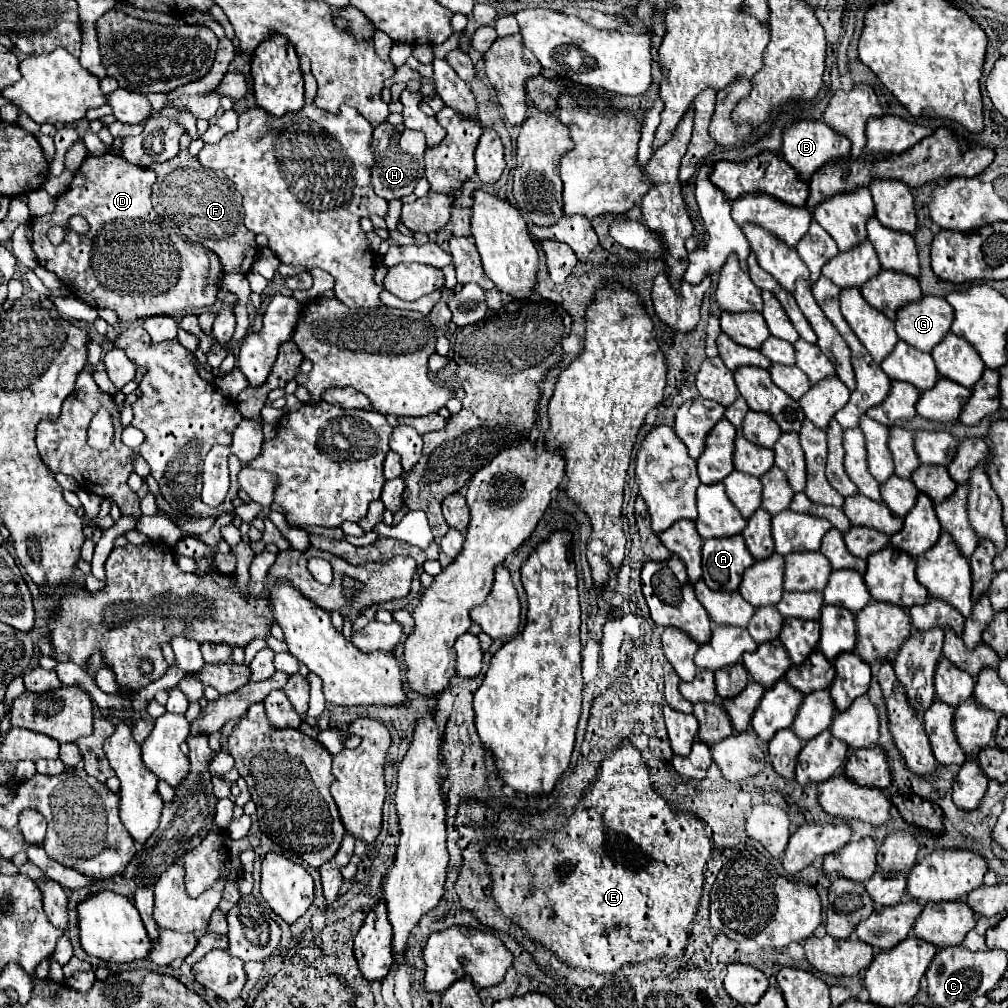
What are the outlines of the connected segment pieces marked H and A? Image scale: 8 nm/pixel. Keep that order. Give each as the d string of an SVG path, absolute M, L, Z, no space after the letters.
M381 123L373 133L371 145L373 145L373 155L375 155L375 165L371 169L373 191L387 201L411 195L419 179L423 177L423 169L425 169L425 163L423 163L423 153L427 149L425 135L421 131L405 129L403 125Z
M741 535L707 539L703 543L703 579L709 589L737 591L743 571L753 561Z

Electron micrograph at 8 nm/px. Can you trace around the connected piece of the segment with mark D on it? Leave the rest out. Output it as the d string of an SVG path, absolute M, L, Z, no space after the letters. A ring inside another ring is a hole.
M105 153L101 157L89 155L75 173L69 189L57 197L55 211L31 219L33 251L37 253L39 265L53 271L77 299L95 309L111 309L117 319L125 323L133 323L145 317L177 315L181 311L211 307L219 293L217 281L223 275L221 263L217 261L215 253L205 249L201 243L185 239L173 221L155 213L151 205L153 183L155 173L151 169L129 165L123 157L113 153ZM71 215L83 215L91 225L89 233L79 235L67 229L65 241L57 247L51 245L51 241L47 239L47 231L53 225L69 227Z

